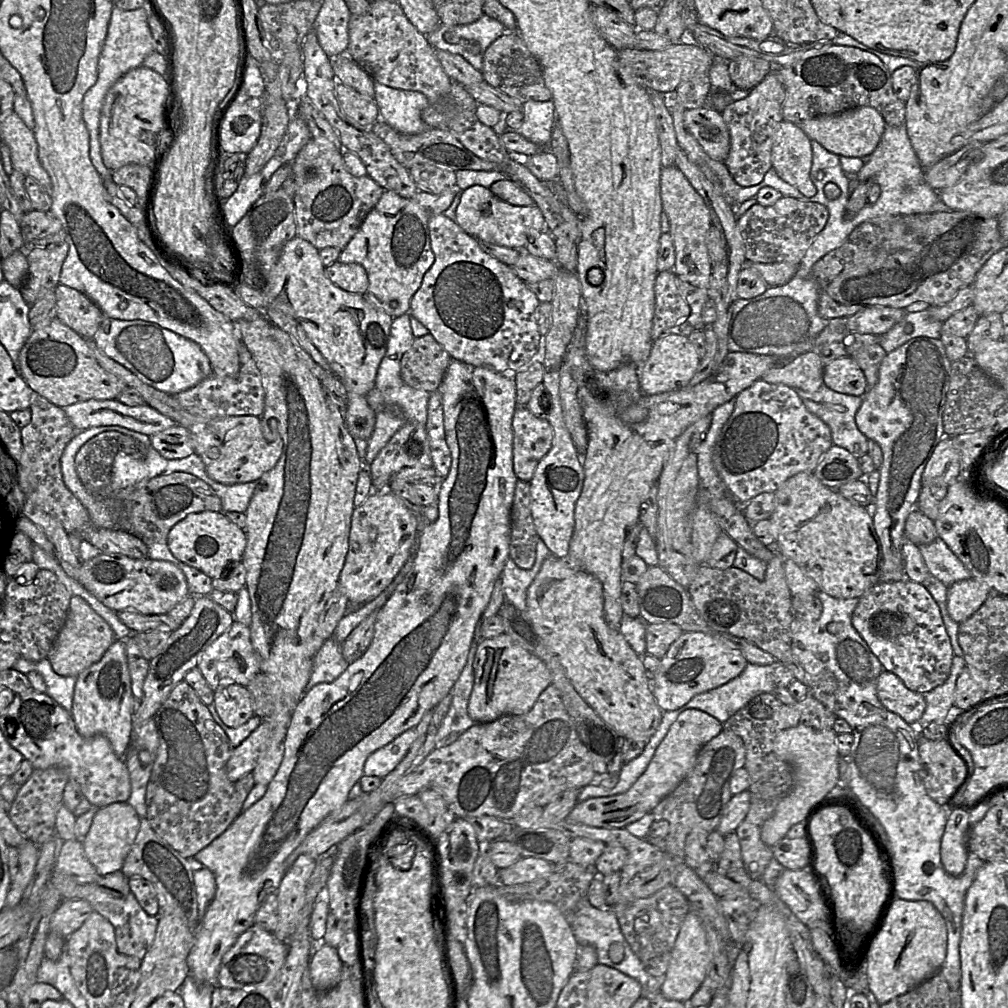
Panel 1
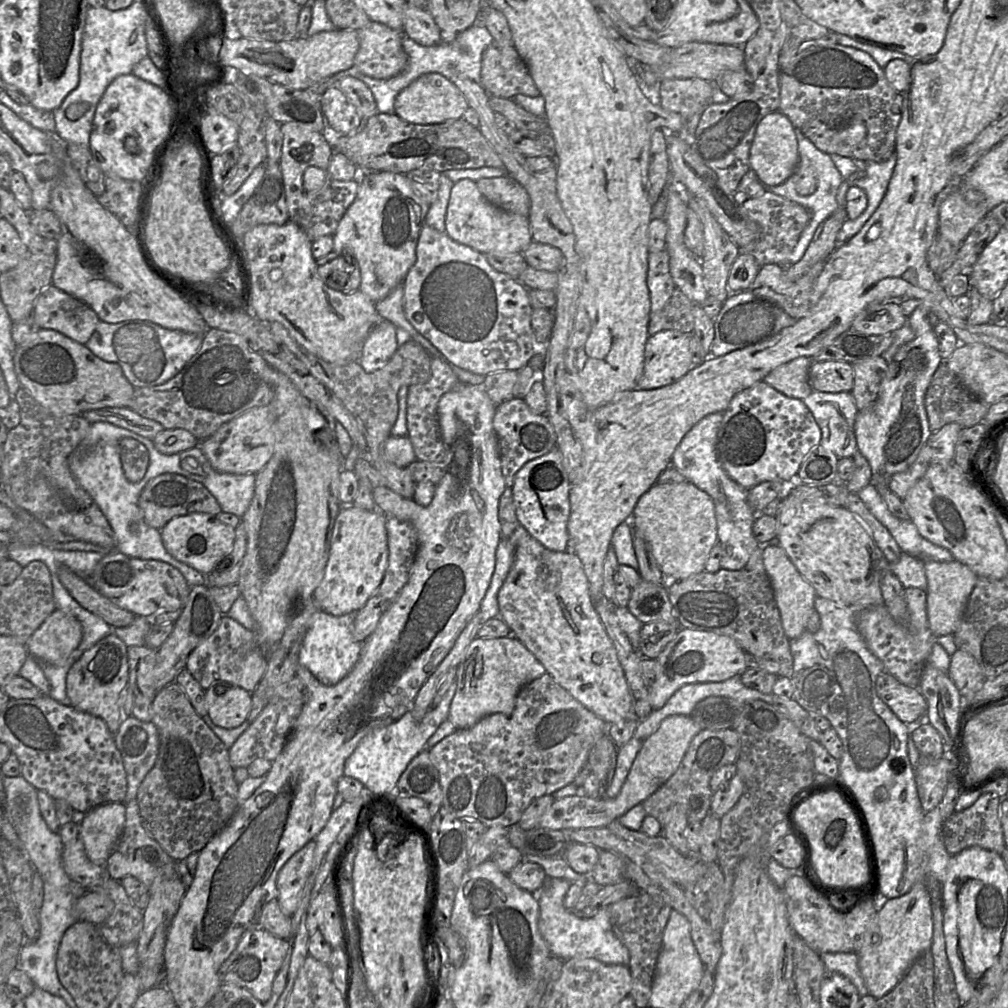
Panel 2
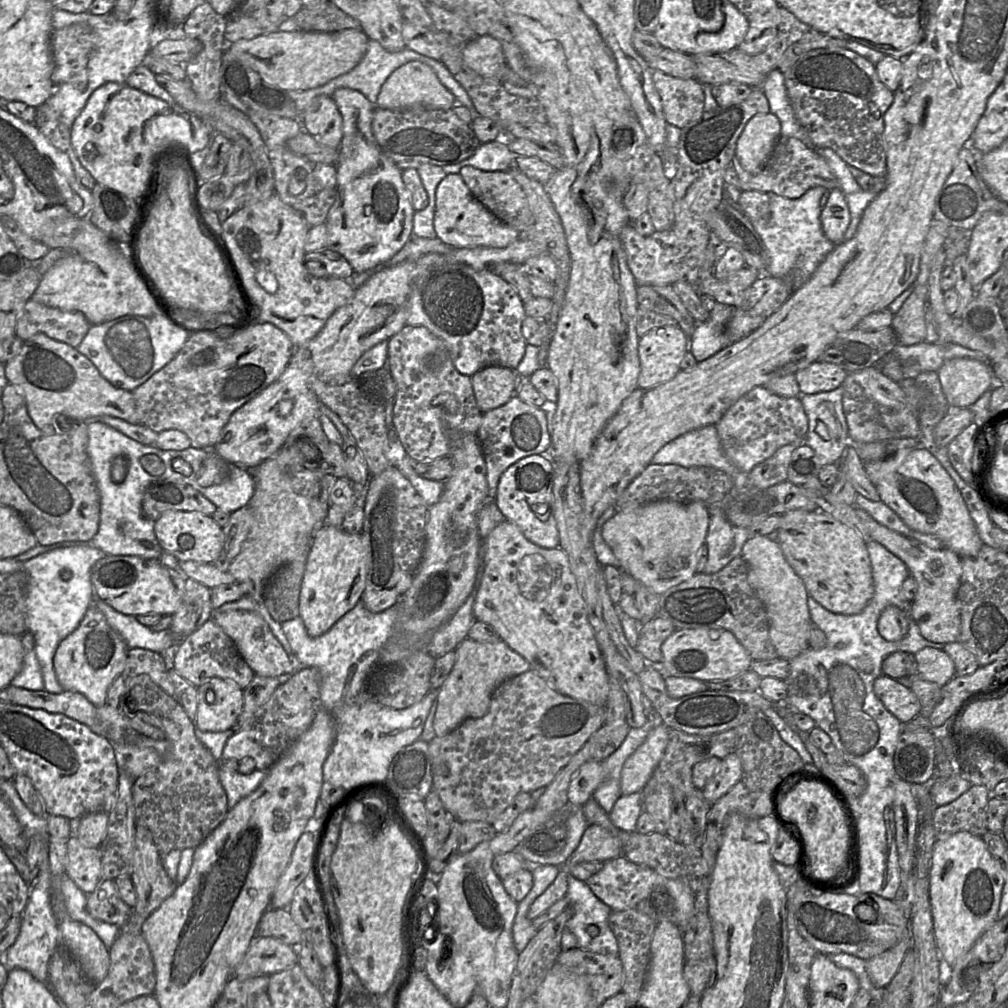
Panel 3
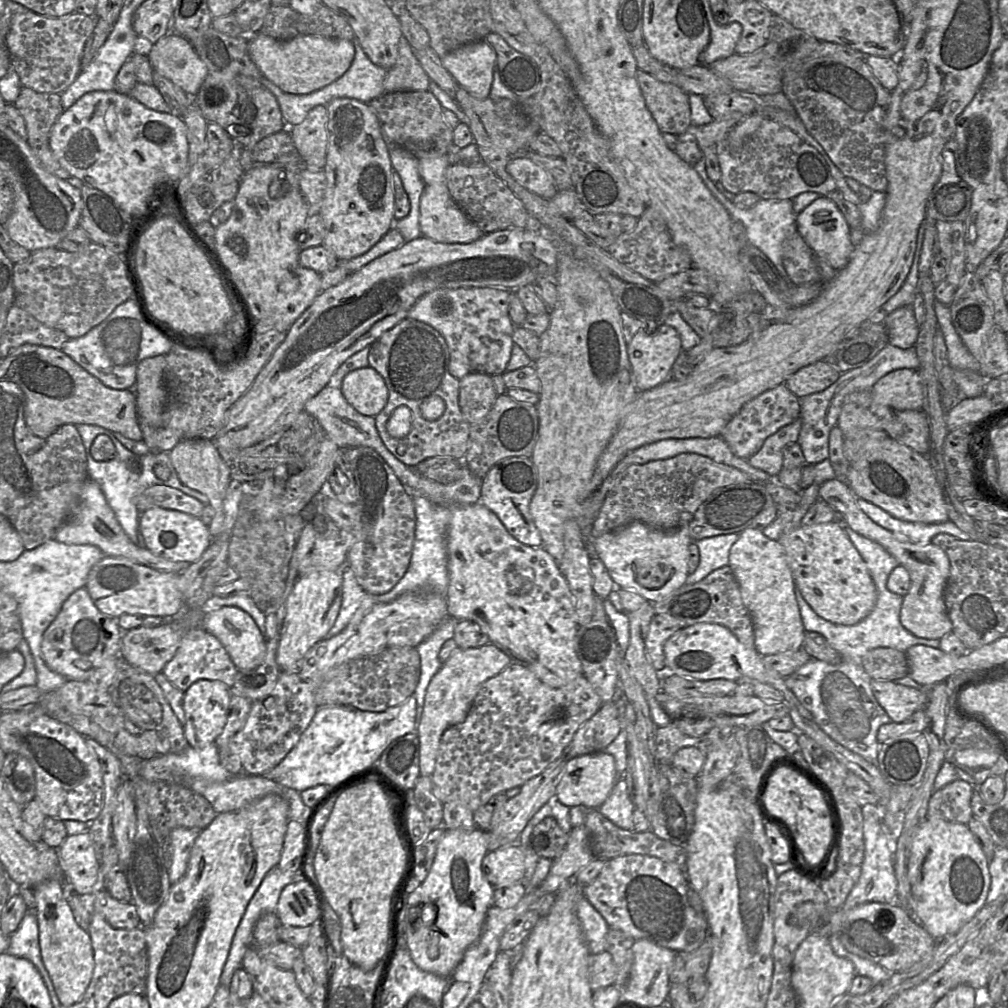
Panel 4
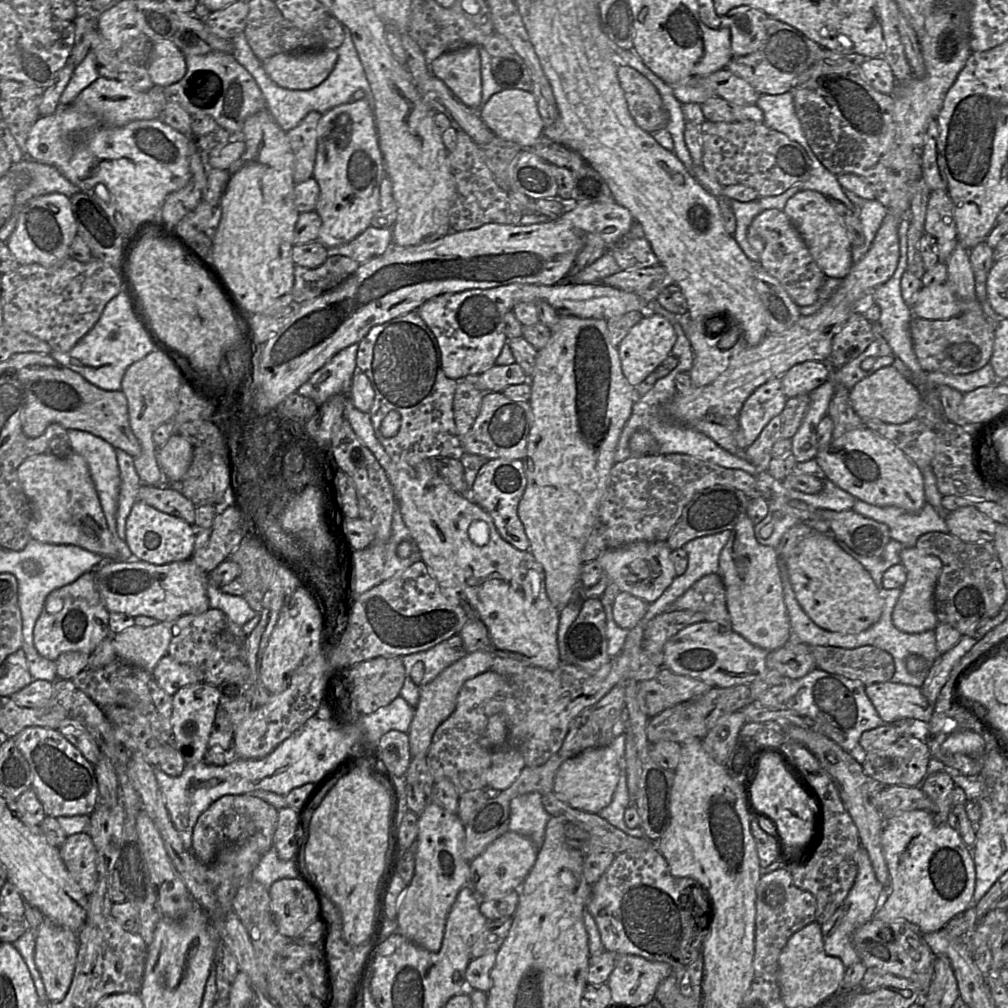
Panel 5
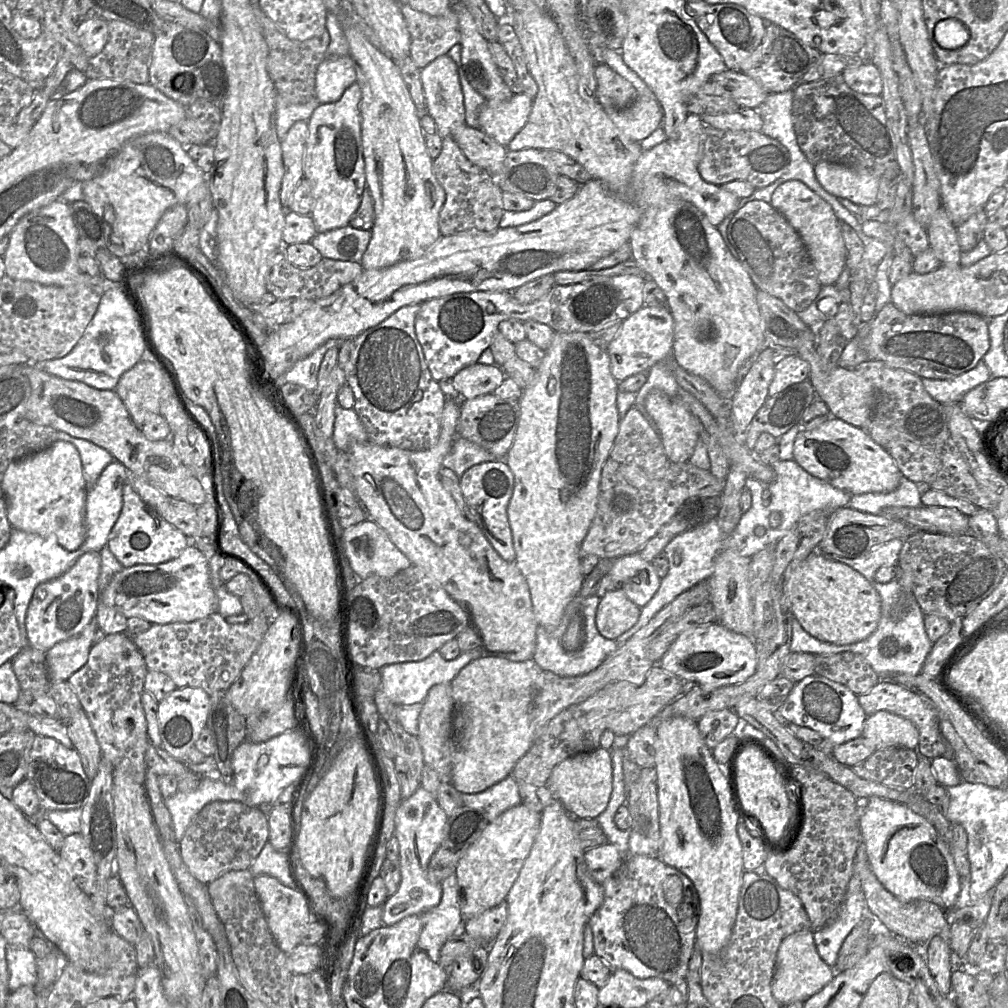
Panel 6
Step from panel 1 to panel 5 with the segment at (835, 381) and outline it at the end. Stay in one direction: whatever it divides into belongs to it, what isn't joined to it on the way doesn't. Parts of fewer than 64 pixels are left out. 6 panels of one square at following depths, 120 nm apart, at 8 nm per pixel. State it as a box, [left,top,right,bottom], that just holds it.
[781,362,831,398]

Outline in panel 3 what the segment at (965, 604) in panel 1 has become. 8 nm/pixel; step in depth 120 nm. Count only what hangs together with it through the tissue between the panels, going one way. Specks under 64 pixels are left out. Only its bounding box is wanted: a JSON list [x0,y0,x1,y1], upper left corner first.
[856,508,962,644]

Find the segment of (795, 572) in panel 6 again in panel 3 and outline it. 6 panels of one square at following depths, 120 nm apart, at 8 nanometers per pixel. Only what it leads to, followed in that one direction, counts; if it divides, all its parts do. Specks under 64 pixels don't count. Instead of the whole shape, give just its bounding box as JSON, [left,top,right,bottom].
[778,510,874,614]

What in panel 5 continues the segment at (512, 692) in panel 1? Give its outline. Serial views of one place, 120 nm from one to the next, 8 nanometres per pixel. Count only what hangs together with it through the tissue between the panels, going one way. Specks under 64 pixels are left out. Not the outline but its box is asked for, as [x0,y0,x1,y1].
[408,649,499,758]

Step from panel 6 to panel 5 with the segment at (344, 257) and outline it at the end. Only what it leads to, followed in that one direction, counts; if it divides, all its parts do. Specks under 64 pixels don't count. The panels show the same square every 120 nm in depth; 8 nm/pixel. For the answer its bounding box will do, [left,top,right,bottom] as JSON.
[327,227,392,264]

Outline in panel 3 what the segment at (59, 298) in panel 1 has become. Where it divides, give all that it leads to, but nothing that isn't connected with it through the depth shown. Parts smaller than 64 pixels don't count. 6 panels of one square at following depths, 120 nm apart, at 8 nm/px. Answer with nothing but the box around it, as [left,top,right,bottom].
[15,300,90,348]

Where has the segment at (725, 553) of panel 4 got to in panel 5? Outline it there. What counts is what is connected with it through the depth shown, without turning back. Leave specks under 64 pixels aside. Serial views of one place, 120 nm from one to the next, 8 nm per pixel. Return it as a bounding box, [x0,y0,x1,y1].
[638,530,731,625]

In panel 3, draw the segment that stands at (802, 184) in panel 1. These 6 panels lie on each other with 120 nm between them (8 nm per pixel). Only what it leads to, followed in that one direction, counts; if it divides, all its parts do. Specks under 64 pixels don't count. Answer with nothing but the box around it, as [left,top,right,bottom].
[735,114,781,174]

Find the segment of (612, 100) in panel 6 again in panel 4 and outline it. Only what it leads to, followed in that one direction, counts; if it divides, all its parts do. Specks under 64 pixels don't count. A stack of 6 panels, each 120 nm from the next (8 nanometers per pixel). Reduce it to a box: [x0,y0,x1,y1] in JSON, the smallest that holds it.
[636,69,691,135]

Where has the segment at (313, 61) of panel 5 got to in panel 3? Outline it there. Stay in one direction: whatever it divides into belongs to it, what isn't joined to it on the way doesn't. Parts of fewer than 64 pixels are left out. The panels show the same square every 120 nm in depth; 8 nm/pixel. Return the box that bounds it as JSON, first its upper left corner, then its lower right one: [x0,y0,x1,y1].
[225,29,369,91]

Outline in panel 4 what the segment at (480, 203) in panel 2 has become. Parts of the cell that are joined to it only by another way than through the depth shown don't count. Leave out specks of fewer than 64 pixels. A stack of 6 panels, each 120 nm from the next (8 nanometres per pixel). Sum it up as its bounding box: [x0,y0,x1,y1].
[419,183,485,243]

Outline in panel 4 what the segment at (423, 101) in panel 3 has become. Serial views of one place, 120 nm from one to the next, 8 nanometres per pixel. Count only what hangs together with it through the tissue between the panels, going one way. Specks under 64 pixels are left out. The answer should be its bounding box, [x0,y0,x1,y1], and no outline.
[383,38,430,93]

